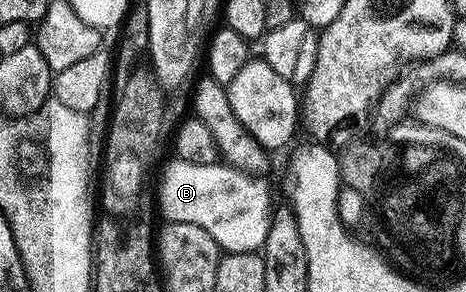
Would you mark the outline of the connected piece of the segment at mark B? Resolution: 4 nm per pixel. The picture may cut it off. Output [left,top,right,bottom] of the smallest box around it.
[157,158,272,254]

